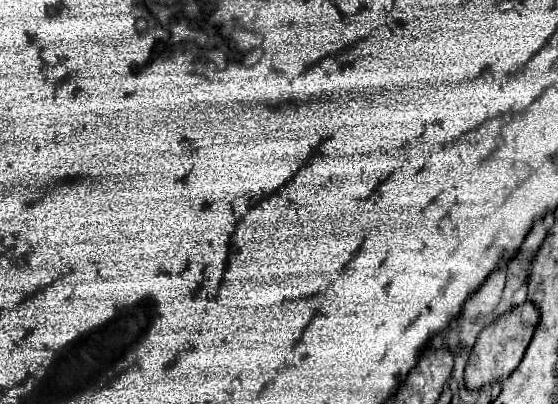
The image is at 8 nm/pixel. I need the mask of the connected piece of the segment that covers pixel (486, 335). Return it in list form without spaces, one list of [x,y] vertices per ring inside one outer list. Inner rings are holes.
[[[521,304],[511,308],[509,312],[501,314],[495,322],[491,322],[489,326],[485,326],[481,330],[481,334],[477,336],[477,342],[473,346],[473,356],[469,358],[467,366],[465,366],[465,384],[467,388],[483,388],[485,384],[497,382],[507,378],[523,360],[523,354],[533,338],[533,332],[539,324],[539,308],[535,304]]]

